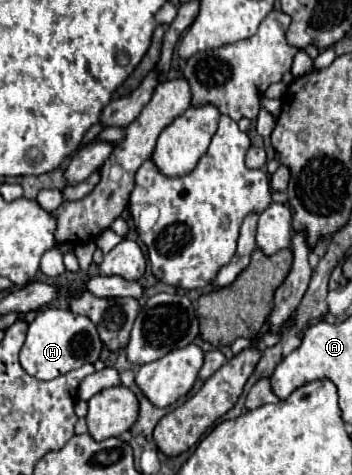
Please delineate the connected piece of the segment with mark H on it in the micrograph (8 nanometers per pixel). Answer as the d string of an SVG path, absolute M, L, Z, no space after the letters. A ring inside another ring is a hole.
M49 307L49 309L43 309L29 325L19 361L29 375L49 381L73 369L79 369L85 363L95 363L101 351L103 351L103 341L89 317L73 313L71 309Z

